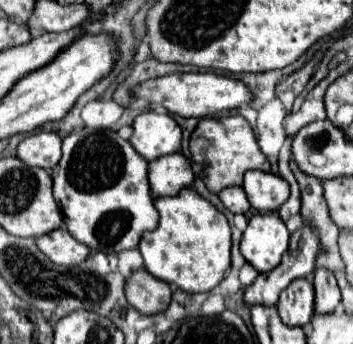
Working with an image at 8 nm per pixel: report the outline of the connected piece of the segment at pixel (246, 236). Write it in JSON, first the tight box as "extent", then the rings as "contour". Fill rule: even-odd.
{"extent":[241,214,289,274],"contour":[[[255,214],[241,238],[243,258],[261,274],[271,272],[285,254],[289,232],[277,214]]]}

